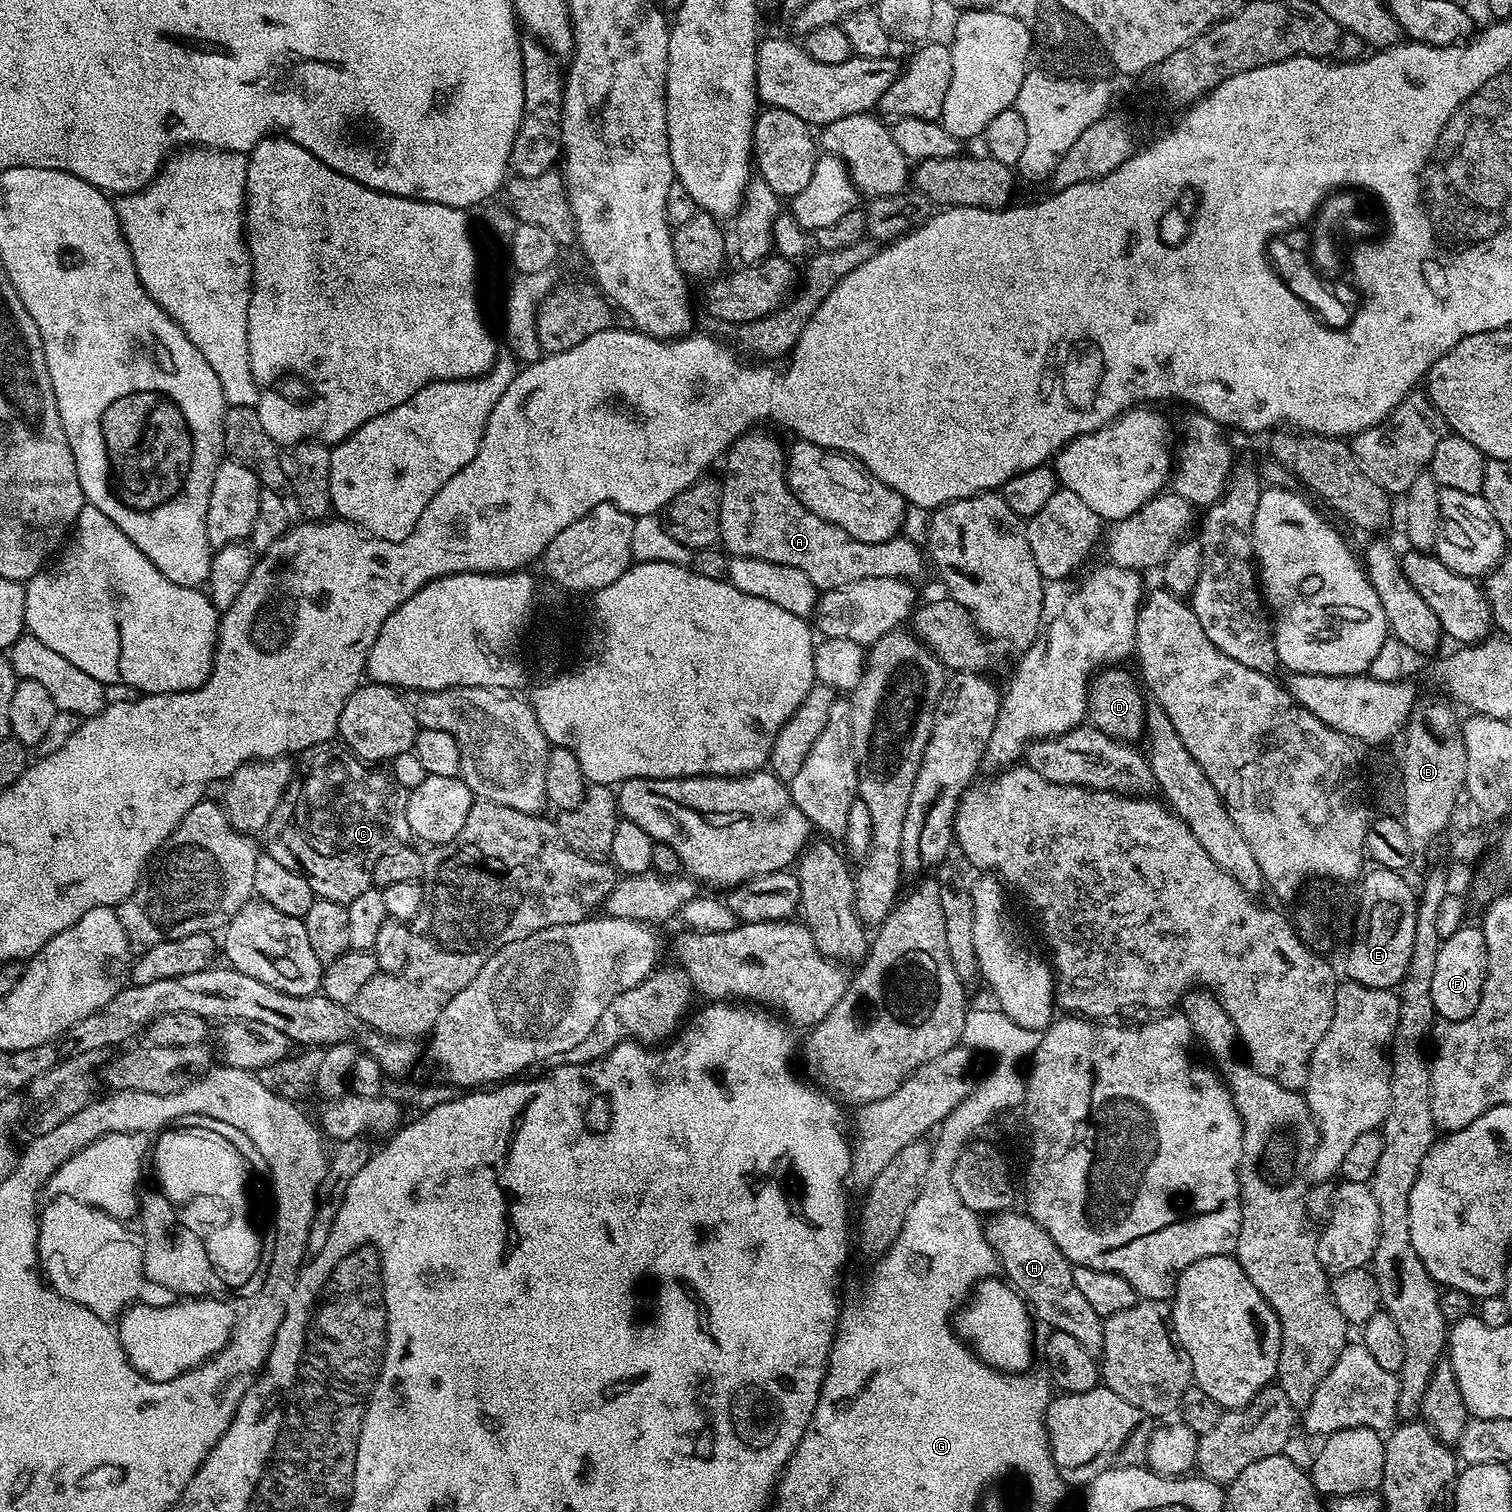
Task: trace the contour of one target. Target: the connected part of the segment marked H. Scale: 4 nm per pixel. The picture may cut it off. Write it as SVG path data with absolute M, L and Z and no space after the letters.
M1016 1211L995 1213L989 1219L992 1221L984 1224L984 1237L1000 1257L1003 1271L1008 1271L1007 1281L1024 1297L1039 1323L1041 1320L1049 1324L1049 1329L1078 1338L1078 1342L1094 1354L1103 1353L1104 1320L1096 1313L1094 1306L1086 1302L1082 1290L1074 1286L1074 1265L1064 1257L1062 1250L1058 1250L1054 1238L1050 1238L1050 1234L1046 1234L1036 1220L1023 1211Z

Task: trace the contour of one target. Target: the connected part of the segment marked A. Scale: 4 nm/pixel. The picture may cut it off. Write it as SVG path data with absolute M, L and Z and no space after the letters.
M753 430L740 437L726 453L722 486L722 506L720 507L720 544L729 557L749 556L762 558L766 562L778 562L782 566L794 566L802 570L817 590L841 588L850 582L862 582L862 578L898 578L915 581L915 576L924 572L926 556L921 545L905 540L898 534L892 540L881 544L858 542L838 526L818 518L788 488L788 479L784 476L786 463L785 445L780 445L768 430Z

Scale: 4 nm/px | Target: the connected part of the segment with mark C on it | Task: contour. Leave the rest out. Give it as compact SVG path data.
M324 746L313 751L301 768L299 765L299 776L291 785L290 798L281 800L270 822L264 827L262 848L267 856L274 858L281 866L292 868L308 879L313 893L319 899L346 906L354 898L358 898L362 890L373 887L374 862L382 858L384 851L396 847L412 836L406 822L409 789L400 785L387 771L371 772L368 769L371 767L362 762L347 746L332 747Z

